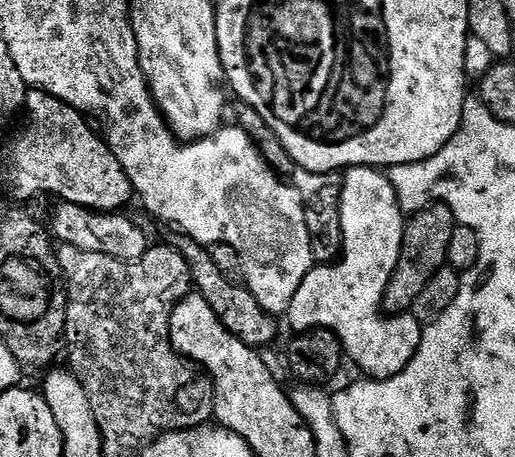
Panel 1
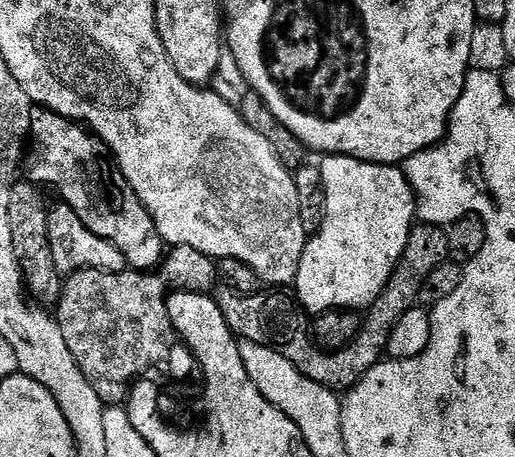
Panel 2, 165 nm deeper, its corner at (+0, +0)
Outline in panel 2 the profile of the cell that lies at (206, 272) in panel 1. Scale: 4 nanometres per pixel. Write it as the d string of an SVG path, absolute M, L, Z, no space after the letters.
M430 224L430 230L413 227L412 232L414 238L408 238L410 246L406 246L400 263L388 279L388 285L371 308L367 309L359 332L346 348L321 348L310 331L310 320L304 309L289 293L288 297L284 290L264 290L254 296L239 296L220 290L214 296L216 305L218 310L222 310L222 318L226 318L233 336L241 341L249 340L261 344L282 354L286 362L294 365L306 378L332 389L337 394L343 393L354 387L373 366L381 363L382 357L387 353L388 339L394 326L406 313L417 307L426 270L430 270L434 262L443 264L448 260L447 231L438 234L438 230L434 230L434 224Z

